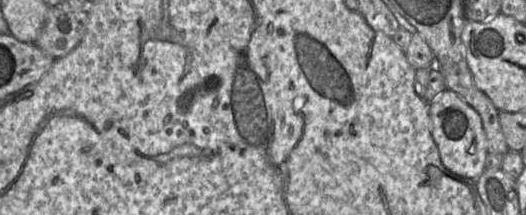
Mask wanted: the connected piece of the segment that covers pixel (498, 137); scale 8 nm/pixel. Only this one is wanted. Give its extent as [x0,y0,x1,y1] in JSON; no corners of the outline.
[438,49,508,155]

